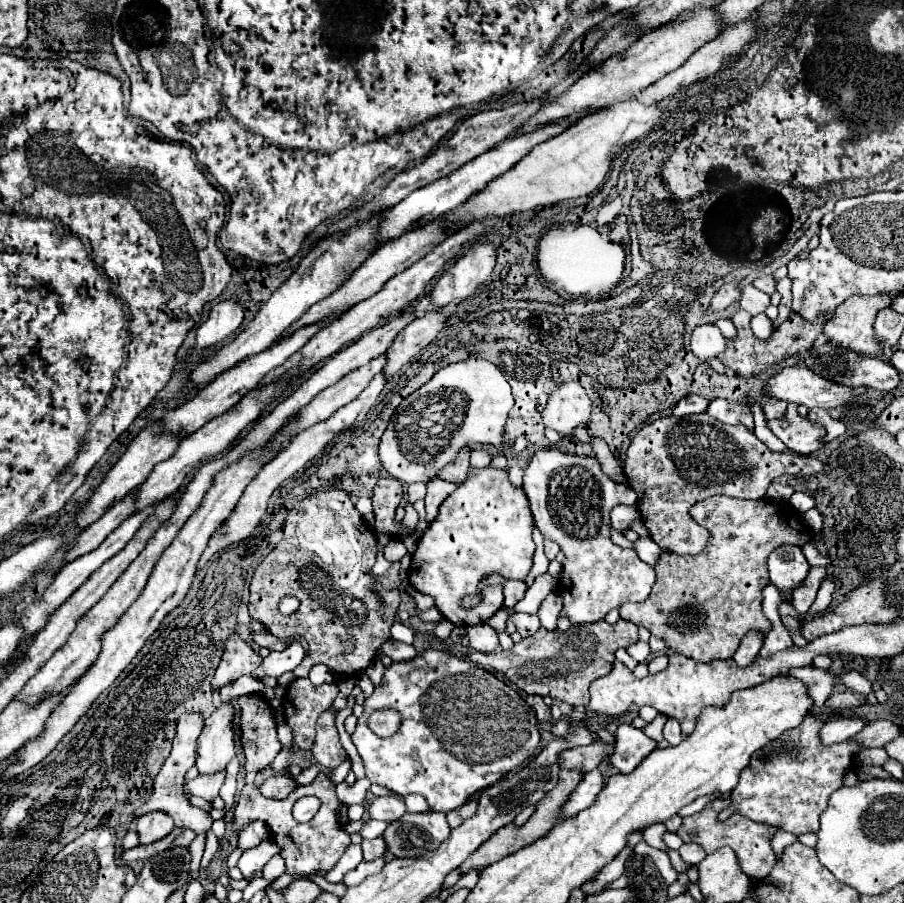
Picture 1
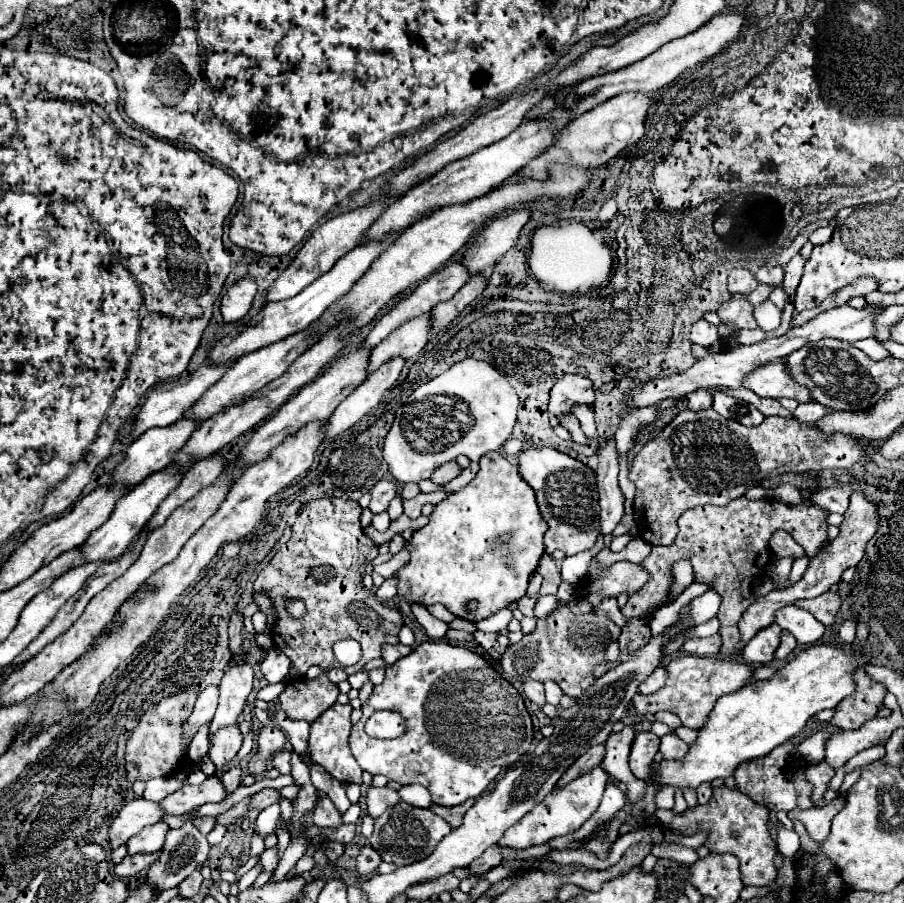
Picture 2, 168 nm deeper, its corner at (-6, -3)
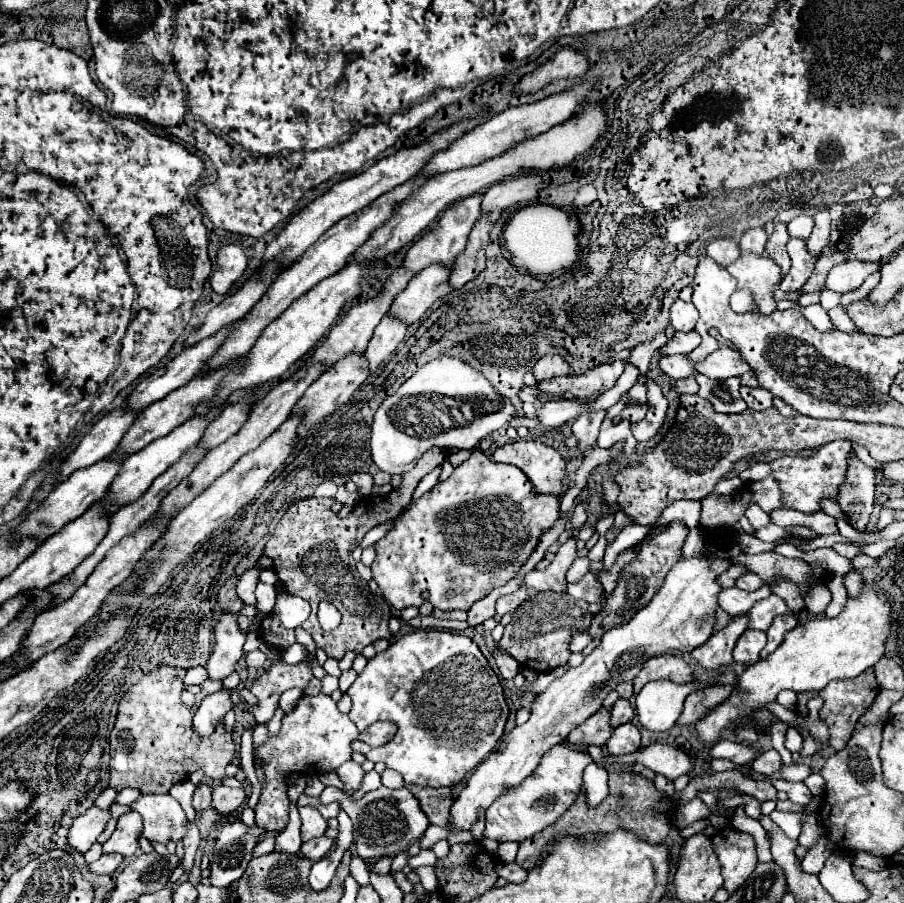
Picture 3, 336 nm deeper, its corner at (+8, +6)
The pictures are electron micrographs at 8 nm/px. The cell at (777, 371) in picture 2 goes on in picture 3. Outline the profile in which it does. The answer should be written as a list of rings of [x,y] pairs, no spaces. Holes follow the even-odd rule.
[[[720,346],[712,354],[708,354],[702,362],[696,362],[694,370],[710,376],[714,380],[726,380],[730,376],[742,376],[742,374],[750,372],[750,368],[746,368],[746,362],[742,360],[742,356],[738,356],[738,350],[734,350],[730,346]]]

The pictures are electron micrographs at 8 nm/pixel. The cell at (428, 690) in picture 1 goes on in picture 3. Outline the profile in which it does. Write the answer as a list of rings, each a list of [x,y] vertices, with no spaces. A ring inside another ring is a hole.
[[[416,630],[392,642],[388,650],[368,660],[366,668],[348,688],[348,694],[352,698],[352,710],[348,716],[360,732],[376,720],[394,720],[398,724],[398,734],[392,742],[374,748],[362,740],[354,740],[352,748],[372,762],[384,762],[388,768],[400,772],[406,784],[430,788],[460,784],[496,748],[508,718],[500,680],[476,642],[468,636],[444,630]]]

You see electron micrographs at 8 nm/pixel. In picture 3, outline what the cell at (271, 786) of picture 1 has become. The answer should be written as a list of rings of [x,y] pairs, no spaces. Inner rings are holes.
[[[216,786],[212,792],[212,808],[220,814],[230,814],[238,810],[246,800],[244,788],[226,788],[226,786]]]

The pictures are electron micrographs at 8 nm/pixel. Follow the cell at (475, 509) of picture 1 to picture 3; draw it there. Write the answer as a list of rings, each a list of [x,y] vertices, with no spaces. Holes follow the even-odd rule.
[[[472,450],[470,458],[454,468],[448,480],[438,482],[430,492],[412,500],[410,506],[396,518],[388,534],[374,544],[376,558],[372,564],[372,578],[382,596],[396,610],[408,606],[422,606],[424,592],[434,608],[440,610],[470,610],[470,606],[484,598],[490,590],[512,580],[522,564],[530,558],[540,542],[540,536],[560,518],[560,498],[556,494],[538,494],[528,476],[510,464],[490,460],[482,450]],[[462,556],[480,556],[480,568],[466,562]]]

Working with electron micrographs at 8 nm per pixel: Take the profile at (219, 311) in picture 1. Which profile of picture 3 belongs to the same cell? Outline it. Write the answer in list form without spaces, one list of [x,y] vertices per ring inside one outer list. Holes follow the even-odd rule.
[[[224,244],[216,252],[216,270],[210,278],[216,294],[226,294],[246,270],[246,254],[240,244]]]

